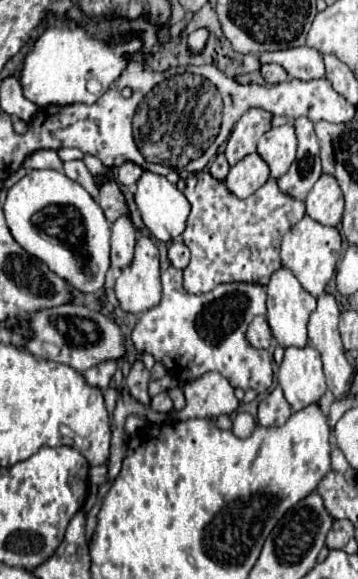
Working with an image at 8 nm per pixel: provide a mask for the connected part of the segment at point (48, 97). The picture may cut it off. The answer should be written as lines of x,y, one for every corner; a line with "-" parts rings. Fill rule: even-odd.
63,20
49,24
45,32
37,38
33,50
27,54
23,70
19,74
23,94
37,106
65,106
65,104
93,104
107,88
121,76
127,66
123,54
133,54
141,48
141,40
131,36
131,40
111,40
103,44
87,36
83,28
69,28

